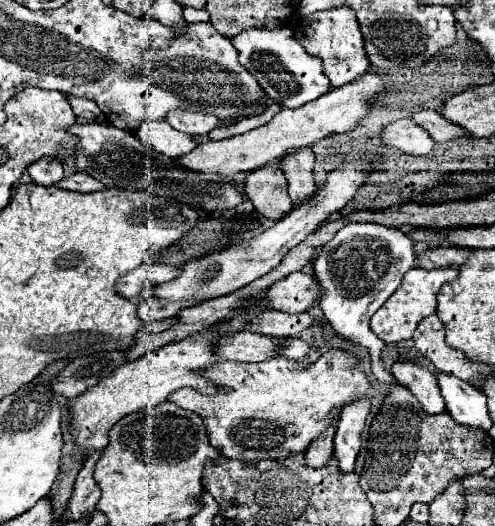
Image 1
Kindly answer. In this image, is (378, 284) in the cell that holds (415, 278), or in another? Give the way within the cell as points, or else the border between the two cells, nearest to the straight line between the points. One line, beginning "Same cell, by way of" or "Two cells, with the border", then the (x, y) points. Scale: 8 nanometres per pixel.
Two cells, with the border (370, 323), (373, 314), (383, 307), (389, 296), (392, 296), (398, 285), (401, 284), (405, 272), (416, 267)

